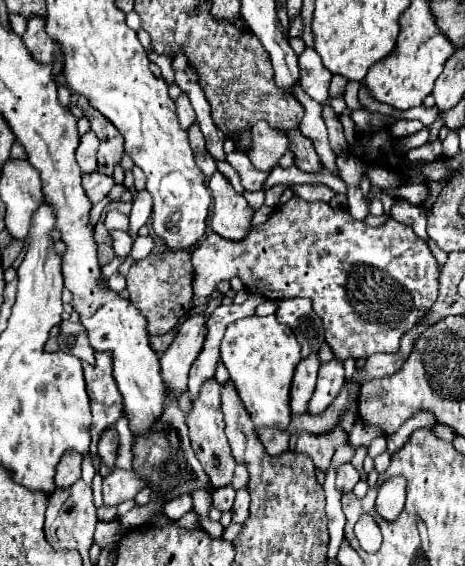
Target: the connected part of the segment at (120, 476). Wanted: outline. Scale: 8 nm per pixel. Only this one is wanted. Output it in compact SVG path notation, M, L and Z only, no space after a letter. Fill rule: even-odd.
M114 469L108 473L102 481L102 495L104 495L104 505L120 505L122 501L134 499L136 493L144 487L146 483L136 477L134 471L126 469Z

